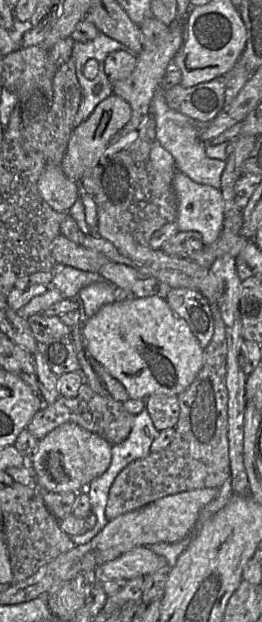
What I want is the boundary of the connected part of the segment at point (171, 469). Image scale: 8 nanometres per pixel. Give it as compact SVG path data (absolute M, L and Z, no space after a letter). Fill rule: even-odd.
M211 305L211 309L215 321L214 335L204 349L201 369L187 389L178 395L180 413L174 426L174 438L164 450L131 462L117 475L110 488L105 509L105 515L109 521L168 495L195 489L219 488L230 477L228 391L226 386L227 337L220 308Z

